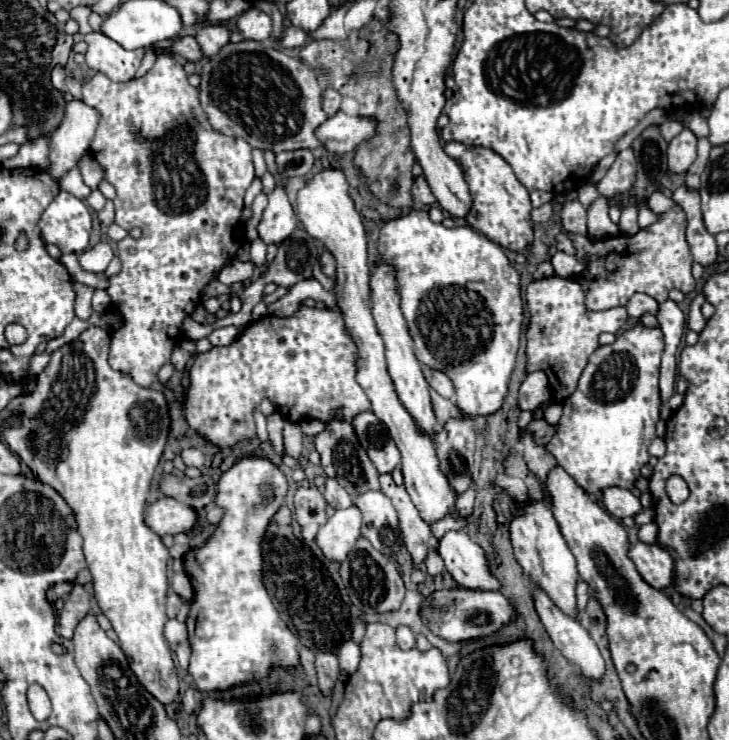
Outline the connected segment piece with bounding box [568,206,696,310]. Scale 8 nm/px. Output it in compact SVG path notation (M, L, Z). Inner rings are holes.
M680 206L662 214L662 220L636 236L612 236L606 240L590 240L588 236L568 234L574 242L576 256L588 264L588 268L576 278L586 292L586 306L590 310L606 310L614 306L626 306L632 294L644 292L658 302L668 298L670 288L678 288L684 294L692 292L696 282L690 274L692 252L684 238L686 214Z

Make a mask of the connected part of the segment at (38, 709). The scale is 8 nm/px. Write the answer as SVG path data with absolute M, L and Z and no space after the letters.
M32 684L28 688L28 704L30 704L30 710L32 710L32 714L34 714L36 720L46 720L50 716L50 710L52 710L50 698L42 690L42 686Z

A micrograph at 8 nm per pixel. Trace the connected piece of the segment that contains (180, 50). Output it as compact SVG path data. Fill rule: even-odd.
M184 36L184 38L180 38L180 40L172 46L172 54L180 54L180 56L184 56L186 60L192 60L192 62L198 62L198 60L204 58L202 48L198 46L198 42L196 42L194 36Z

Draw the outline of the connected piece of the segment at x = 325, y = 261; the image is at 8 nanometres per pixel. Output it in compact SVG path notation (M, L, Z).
M324 250L322 252L322 256L320 256L320 266L322 266L322 272L326 274L326 276L334 276L334 272L336 272L336 262L334 262L334 258L332 258L332 254L328 252L328 250Z

